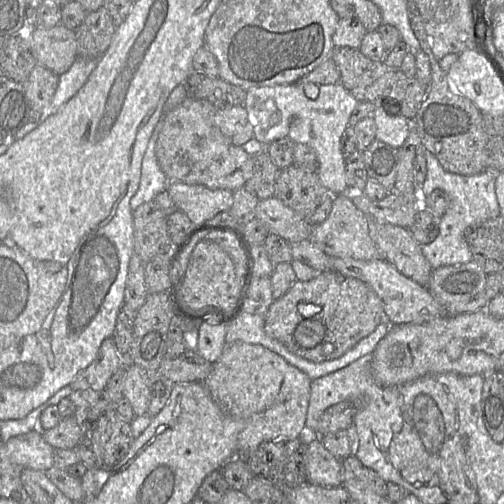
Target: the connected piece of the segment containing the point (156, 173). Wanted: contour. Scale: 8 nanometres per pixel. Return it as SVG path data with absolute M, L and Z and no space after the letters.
M162 117L157 123L142 159L140 183L136 193L130 199L130 207L134 211L139 205L149 202L166 190L168 178L161 170L156 157L156 142L162 126Z

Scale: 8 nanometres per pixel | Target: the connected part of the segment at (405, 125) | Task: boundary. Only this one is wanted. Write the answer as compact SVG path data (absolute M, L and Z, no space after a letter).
M388 100L391 103L381 101L374 102L375 110L372 114L376 124L376 140L393 148L400 148L409 135L413 121L409 121L402 114L390 116L386 113L383 103L393 110L393 108L399 107L398 101Z

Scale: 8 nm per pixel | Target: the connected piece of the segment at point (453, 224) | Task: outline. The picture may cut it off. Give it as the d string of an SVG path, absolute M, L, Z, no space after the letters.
M424 150L424 156L427 173L423 185L419 188L419 196L425 198L435 189L442 190L448 196L448 208L441 217L436 239L429 244L421 245L423 255L432 269L470 262L473 260L473 255L466 242L465 231L472 226L481 226L500 216L495 192L496 173L492 170L485 170L476 175L463 176L446 171L428 150Z

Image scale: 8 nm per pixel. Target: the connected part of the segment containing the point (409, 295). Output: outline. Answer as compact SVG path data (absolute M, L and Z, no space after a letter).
M333 257L331 270L357 278L369 285L381 299L386 320L391 324L419 324L447 315L427 286L406 277L384 259L356 260Z

